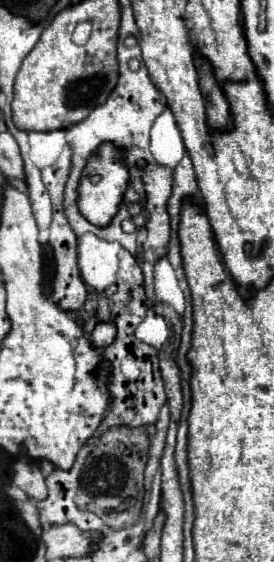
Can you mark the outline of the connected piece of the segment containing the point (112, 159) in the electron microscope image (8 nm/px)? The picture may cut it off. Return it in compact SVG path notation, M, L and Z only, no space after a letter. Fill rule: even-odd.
M105 143L101 145L101 149L97 151L95 157L89 159L87 167L85 167L85 177L81 179L81 185L79 185L79 211L93 223L93 225L107 225L113 215L117 213L117 207L123 199L123 193L127 189L127 183L129 183L129 169L125 163L121 163L123 159L123 153L119 149L115 149L113 145ZM93 175L99 175L99 181L93 183L91 177Z

